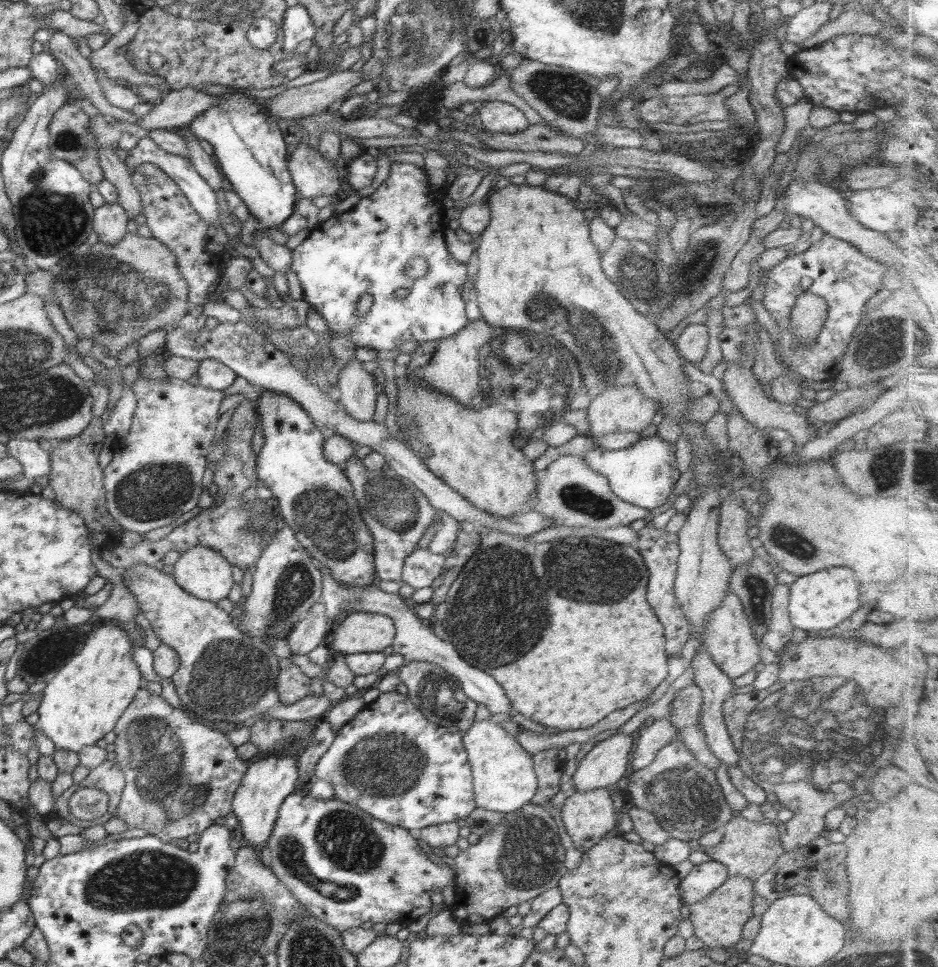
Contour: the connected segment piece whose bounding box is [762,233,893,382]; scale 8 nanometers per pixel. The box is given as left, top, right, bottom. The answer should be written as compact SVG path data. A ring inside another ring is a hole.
M826 233L814 243L806 243L798 247L796 251L787 256L781 263L772 267L767 273L768 282L766 282L762 304L770 313L770 316L774 318L779 328L778 345L780 345L780 350L776 354L782 358L785 364L793 366L793 369L800 373L801 378L816 380L816 382L835 378L839 371L840 361L844 360L848 346L852 341L854 331L866 315L864 308L866 302L878 291L887 290L889 283L893 281L886 265L862 254L853 244ZM800 294L816 294L820 298L824 298L824 302L828 306L828 313L826 313L826 321L824 321L822 330L818 333L816 341L810 343L810 345L802 345L800 339L791 330L792 319L790 319L790 314L792 314L792 308L794 308L796 298Z

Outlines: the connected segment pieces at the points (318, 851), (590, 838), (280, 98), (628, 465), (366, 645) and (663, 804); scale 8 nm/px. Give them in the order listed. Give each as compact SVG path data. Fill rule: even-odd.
M294 793L280 806L261 861L310 915L339 931L360 927L364 922L407 925L432 910L431 893L455 884L455 871L435 856L425 853L418 845L414 832L381 822L358 806L336 798L321 800Z
M606 788L568 793L561 813L572 844L581 853L611 835L618 822L611 794Z
M352 69L334 71L324 80L288 88L274 99L263 100L260 103L276 118L304 118L326 111L326 108L338 98L347 97L350 90L362 83L362 71Z
M655 434L651 437L642 437L626 448L591 450L584 454L583 459L594 472L601 474L608 481L612 492L619 499L651 511L666 504L674 484L681 475L674 450L672 443Z
M350 612L337 623L332 623L330 630L334 636L332 642L335 654L341 652L344 655L359 652L382 652L384 648L393 643L396 632L394 621L384 614L372 612Z
M680 738L661 748L649 766L635 771L629 779L626 789L633 807L651 812L671 838L688 842L699 840L734 818L715 772L699 764Z

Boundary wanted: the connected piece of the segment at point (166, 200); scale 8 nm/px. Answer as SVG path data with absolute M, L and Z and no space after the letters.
M142 163L132 170L132 182L140 193L141 213L146 218L146 226L152 236L164 243L175 255L180 275L188 284L188 304L190 307L206 303L210 287L216 283L223 270L212 264L212 254L206 250L211 236L209 224L194 210L186 195L163 170L155 164Z

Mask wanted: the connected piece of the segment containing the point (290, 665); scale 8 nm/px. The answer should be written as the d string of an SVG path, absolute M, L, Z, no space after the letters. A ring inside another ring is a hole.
M280 658L279 675L275 682L278 698L284 704L295 707L301 698L312 693L310 679L291 658Z

